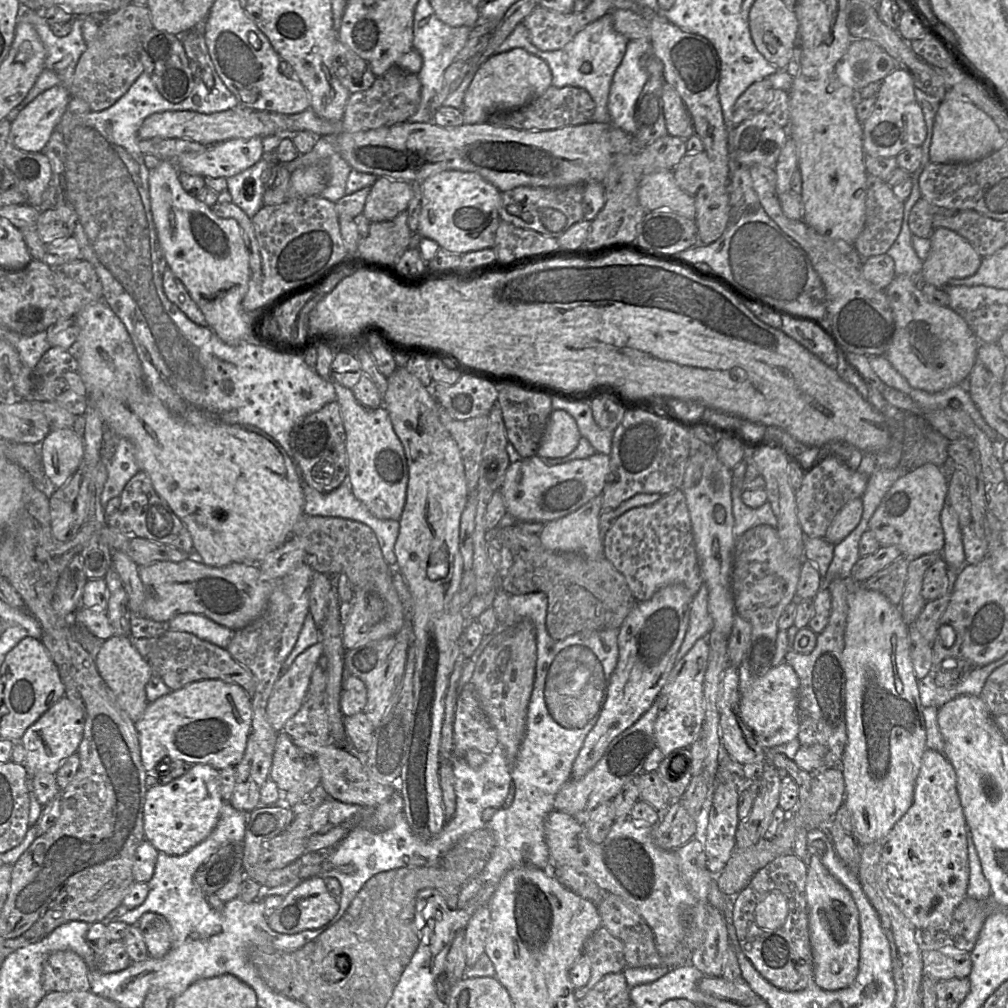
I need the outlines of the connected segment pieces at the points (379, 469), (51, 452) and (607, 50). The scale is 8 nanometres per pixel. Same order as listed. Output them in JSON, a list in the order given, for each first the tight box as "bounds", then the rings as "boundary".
[{"bounds":[331,381,409,520],"boundary":[[[337,381],[331,382],[337,395],[346,433],[348,477],[351,481],[352,492],[376,518],[399,520],[405,505],[409,472],[403,445],[394,431],[388,411],[382,406],[377,409],[362,406],[351,389]]]},{"bounds":[39,428,84,489],"boundary":[[[73,428],[53,429],[39,444],[39,451],[50,486],[56,489],[65,485],[78,469],[84,444]]]},{"bounds":[496,13,629,124],"boundary":[[[607,13],[587,24],[573,39],[561,49],[544,51],[537,48],[531,41],[530,34],[523,21],[516,25],[511,34],[496,49],[496,54],[513,48],[523,48],[547,62],[552,71],[552,86],[562,88],[574,86],[585,89],[595,103],[592,123],[610,124],[608,101],[613,77],[626,53],[629,39],[614,28],[613,14]]]}]

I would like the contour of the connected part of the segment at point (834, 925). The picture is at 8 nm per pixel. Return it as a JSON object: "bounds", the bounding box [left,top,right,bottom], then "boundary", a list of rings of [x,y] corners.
{"bounds":[805,856,860,991],"boundary":[[[811,856],[806,863],[805,897],[808,931],[812,949],[813,981],[827,991],[850,986],[858,972],[860,932],[856,904],[850,892],[819,861]]]}

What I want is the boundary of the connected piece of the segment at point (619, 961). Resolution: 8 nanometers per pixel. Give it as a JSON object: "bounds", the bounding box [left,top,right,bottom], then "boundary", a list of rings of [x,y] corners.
{"bounds":[575,926,626,1000],"boundary":[[[604,926],[587,939],[583,955],[591,966],[591,976],[586,985],[575,989],[577,1000],[585,997],[606,975],[620,973],[626,967],[624,943]]]}

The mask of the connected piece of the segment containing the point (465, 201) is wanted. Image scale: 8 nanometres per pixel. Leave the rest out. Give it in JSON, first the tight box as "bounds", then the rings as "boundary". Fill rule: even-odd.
{"bounds":[418,170,501,255],"boundary":[[[446,170],[421,182],[422,211],[418,233],[437,242],[445,250],[463,255],[494,247],[501,222],[501,192],[476,172]]]}

